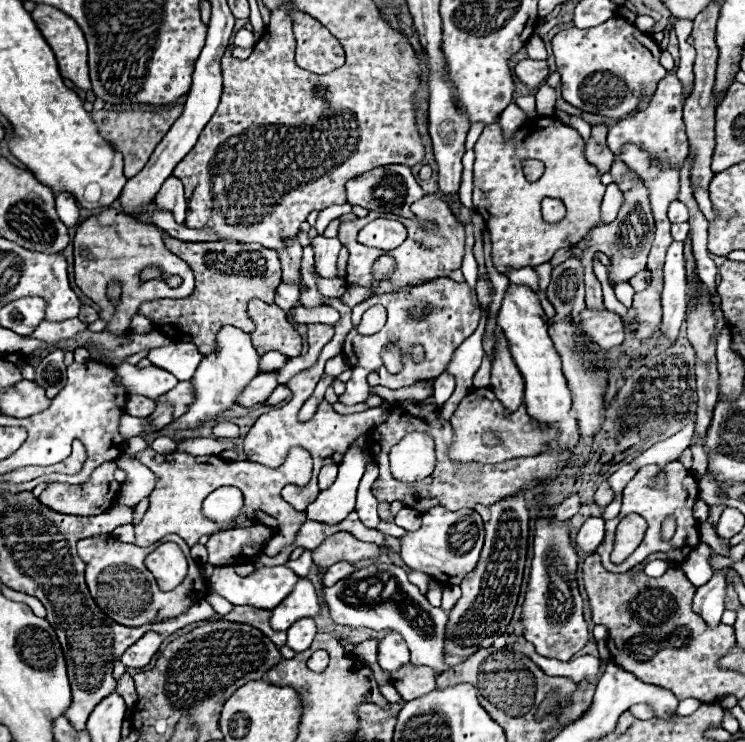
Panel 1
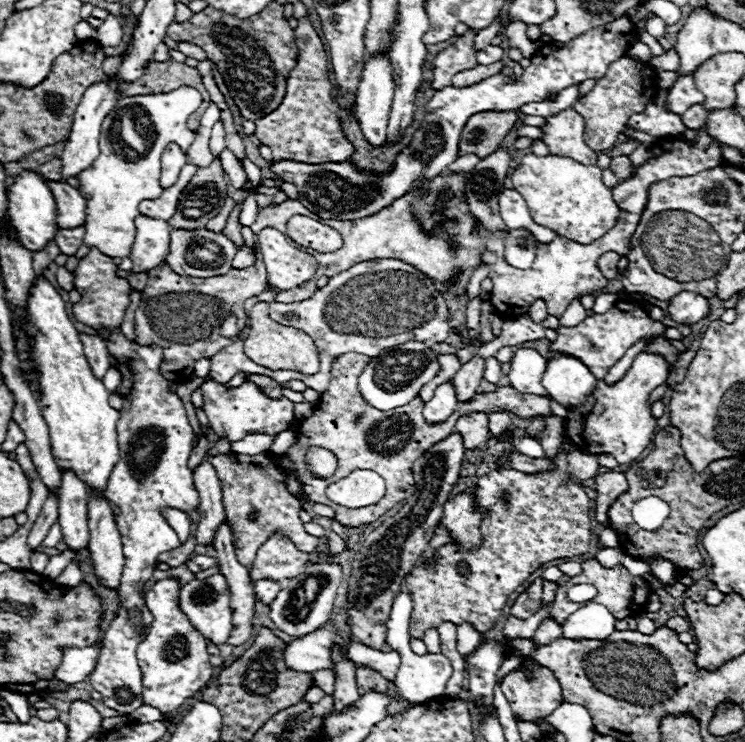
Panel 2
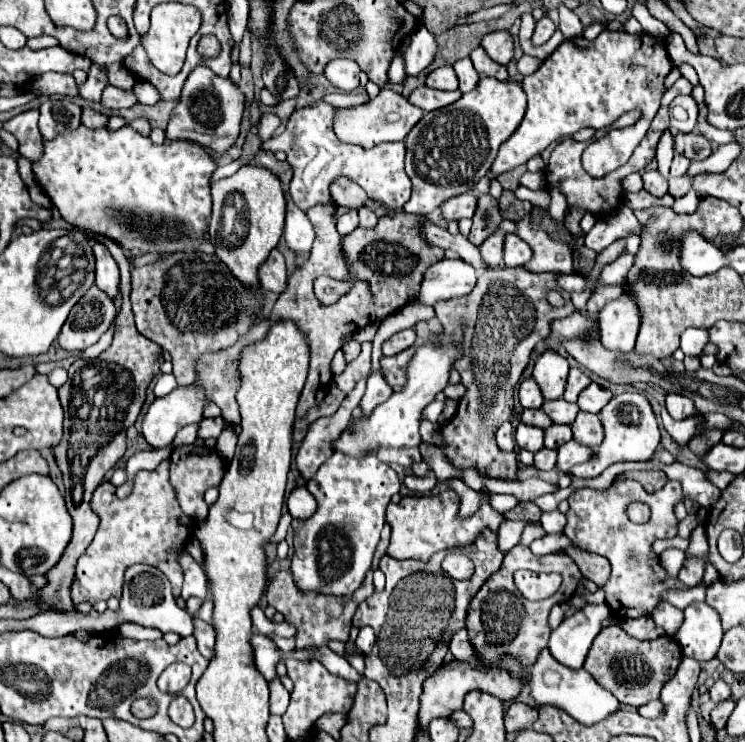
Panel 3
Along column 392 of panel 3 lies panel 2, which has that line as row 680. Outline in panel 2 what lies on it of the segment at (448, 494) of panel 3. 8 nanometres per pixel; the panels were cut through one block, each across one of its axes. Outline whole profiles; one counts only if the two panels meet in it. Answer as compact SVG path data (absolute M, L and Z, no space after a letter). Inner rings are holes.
M538 662L522 664L506 674L502 680L502 692L510 702L512 714L524 720L548 716L562 704L562 688L556 676Z

